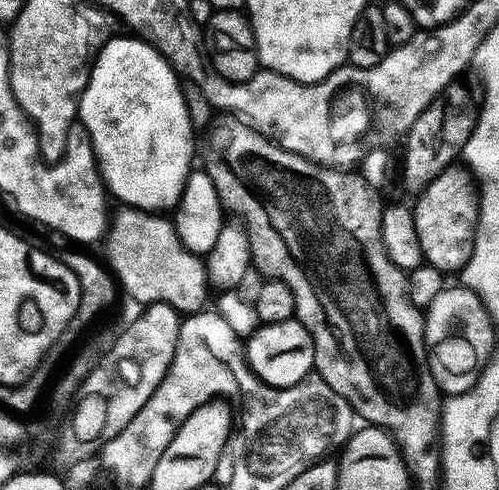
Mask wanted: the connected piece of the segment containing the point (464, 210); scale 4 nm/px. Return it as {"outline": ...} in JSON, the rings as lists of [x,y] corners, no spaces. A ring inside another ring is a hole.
{"outline":[[[455,164],[441,172],[420,193],[416,200],[418,204],[412,208],[416,220],[416,236],[420,236],[425,265],[434,266],[443,272],[458,272],[466,265],[472,256],[474,232],[478,228],[477,199],[469,175],[461,169],[461,165]]]}

